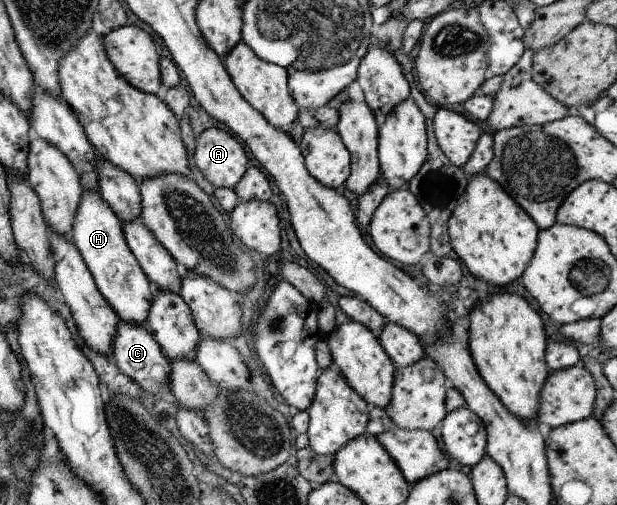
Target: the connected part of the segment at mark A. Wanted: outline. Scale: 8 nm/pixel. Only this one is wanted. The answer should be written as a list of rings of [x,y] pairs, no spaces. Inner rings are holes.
[[[214,126],[203,131],[197,141],[194,160],[196,160],[198,170],[215,187],[234,189],[248,168],[248,158],[240,142],[226,130]]]

